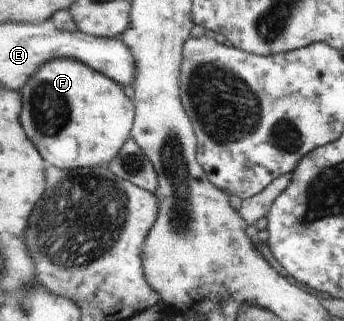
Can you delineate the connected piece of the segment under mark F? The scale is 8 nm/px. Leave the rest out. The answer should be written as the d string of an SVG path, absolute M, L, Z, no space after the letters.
M53 58L45 62L43 67L37 70L26 83L25 91L21 91L21 95L25 95L25 111L21 111L21 123L25 123L25 131L29 131L29 139L33 139L33 143L37 143L37 147L41 147L41 155L45 155L45 161L49 165L55 165L61 169L99 167L99 165L111 161L123 149L124 143L128 141L129 131L132 131L131 125L135 125L133 123L133 101L123 92L123 87L115 80L109 79L105 74L73 58Z

